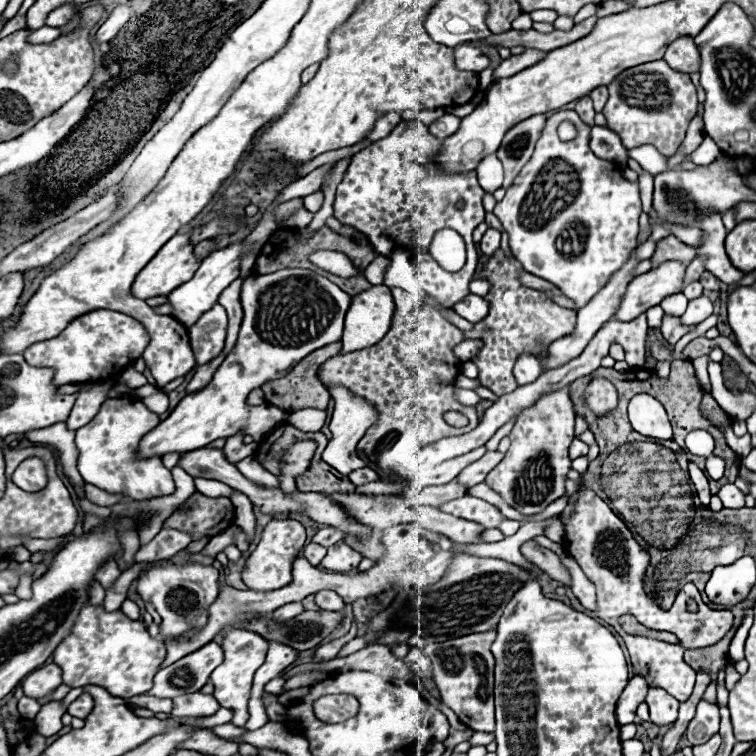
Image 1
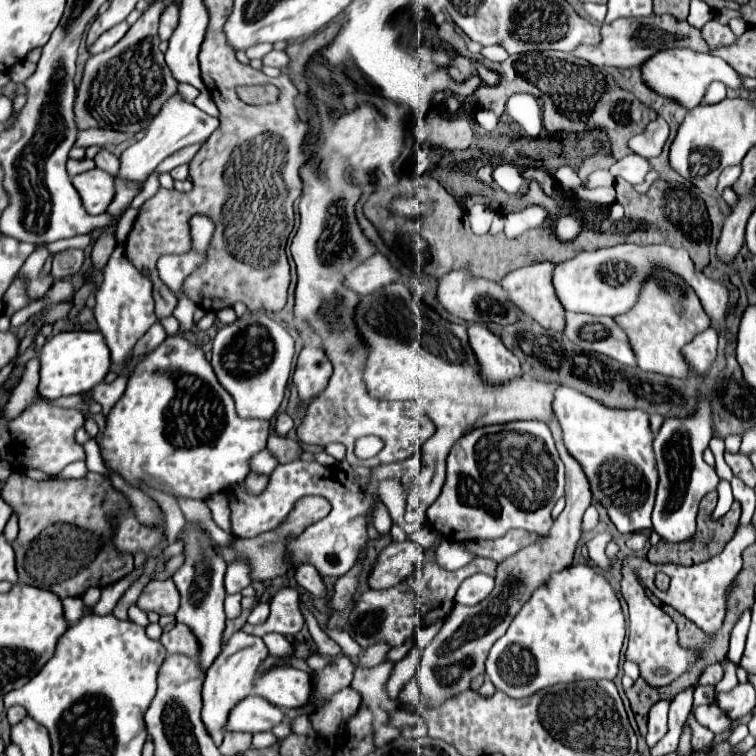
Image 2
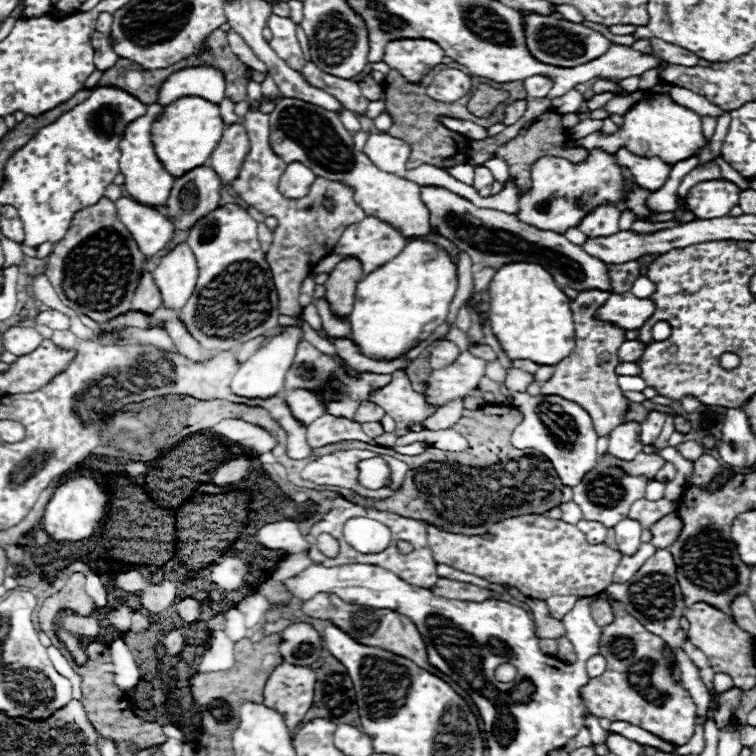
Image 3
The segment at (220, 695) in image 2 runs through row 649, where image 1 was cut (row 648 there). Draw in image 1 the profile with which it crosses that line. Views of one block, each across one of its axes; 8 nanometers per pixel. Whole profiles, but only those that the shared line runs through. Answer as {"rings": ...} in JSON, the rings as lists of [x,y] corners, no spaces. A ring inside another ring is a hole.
{"rings":[[[234,628],[224,636],[222,650],[224,650],[224,662],[210,676],[210,680],[216,686],[214,698],[220,702],[222,708],[232,710],[232,724],[234,726],[244,726],[248,720],[248,700],[250,700],[252,678],[254,678],[254,672],[264,664],[268,642],[254,632]]]}

